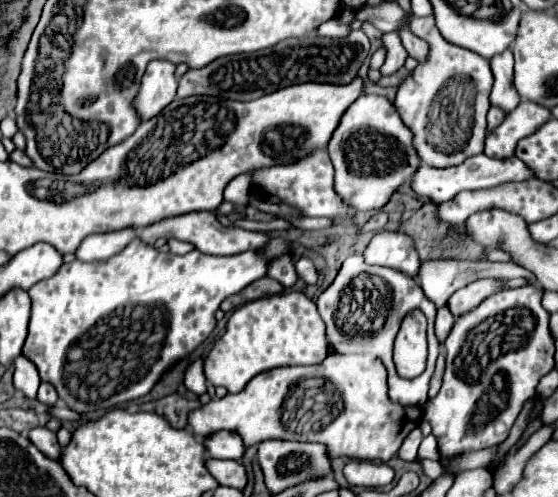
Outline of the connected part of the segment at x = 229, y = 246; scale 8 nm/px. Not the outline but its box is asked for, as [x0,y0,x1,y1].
[139,212,269,256]

